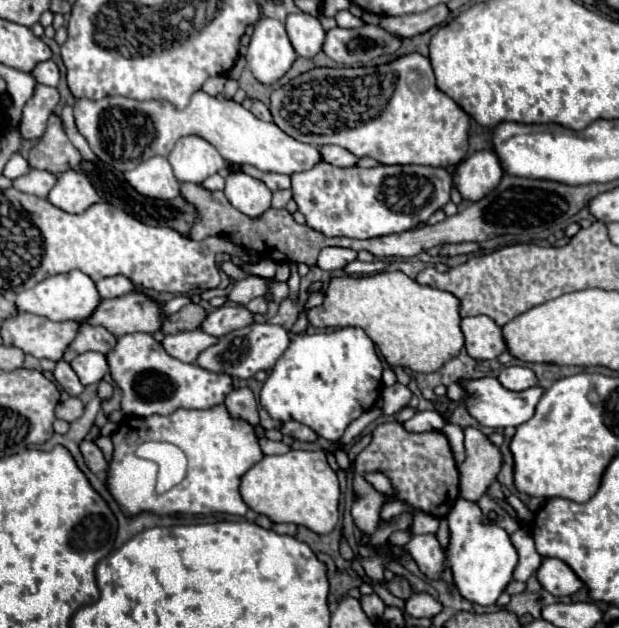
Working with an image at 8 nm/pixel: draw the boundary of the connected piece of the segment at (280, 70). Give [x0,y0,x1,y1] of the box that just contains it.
[246,17,296,83]

